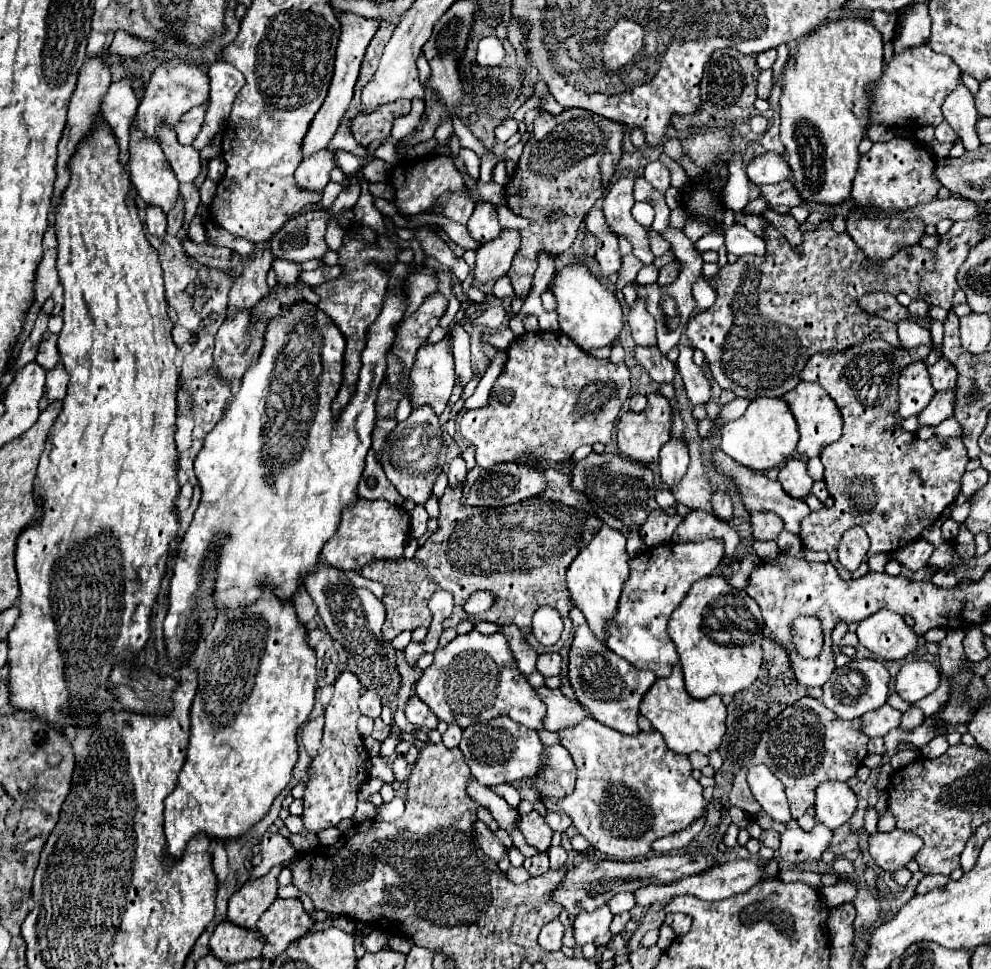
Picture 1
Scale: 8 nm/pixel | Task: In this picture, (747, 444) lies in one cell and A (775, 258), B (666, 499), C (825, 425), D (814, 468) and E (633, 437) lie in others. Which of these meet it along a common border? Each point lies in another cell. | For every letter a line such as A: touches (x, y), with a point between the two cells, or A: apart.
A: touches (766, 397)
B: apart
C: touches (794, 421)
D: apart
E: apart

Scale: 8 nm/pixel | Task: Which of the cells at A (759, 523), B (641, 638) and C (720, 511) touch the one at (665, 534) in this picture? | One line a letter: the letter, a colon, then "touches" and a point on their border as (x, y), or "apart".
A: apart
B: touches (658, 544)
C: apart

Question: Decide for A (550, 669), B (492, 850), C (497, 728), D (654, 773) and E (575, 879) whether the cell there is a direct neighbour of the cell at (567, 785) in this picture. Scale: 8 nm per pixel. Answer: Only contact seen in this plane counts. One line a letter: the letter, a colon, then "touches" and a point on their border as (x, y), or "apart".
A: apart
B: apart
C: touches (542, 762)
D: touches (575, 775)
E: apart

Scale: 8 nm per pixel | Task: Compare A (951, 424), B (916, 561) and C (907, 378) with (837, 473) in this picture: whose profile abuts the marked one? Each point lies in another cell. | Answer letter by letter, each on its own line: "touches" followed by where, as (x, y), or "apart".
A: touches (947, 436)
B: touches (906, 544)
C: touches (897, 386)

